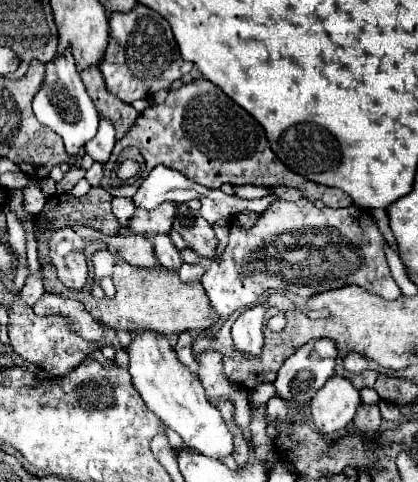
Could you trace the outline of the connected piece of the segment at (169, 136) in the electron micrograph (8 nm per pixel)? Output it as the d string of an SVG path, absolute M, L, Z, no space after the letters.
M206 78L172 90L162 104L148 106L138 116L136 126L132 126L132 130L116 142L110 160L104 164L102 178L102 188L112 196L132 196L132 190L136 190L134 184L124 184L116 176L120 166L118 154L130 146L140 150L146 160L146 170L156 166L156 162L164 162L166 166L182 170L188 178L208 188L220 188L224 182L266 188L292 186L298 188L310 202L322 200L330 208L352 206L352 198L342 190L308 182L306 178L300 178L300 174L288 170L272 152L264 128Z

